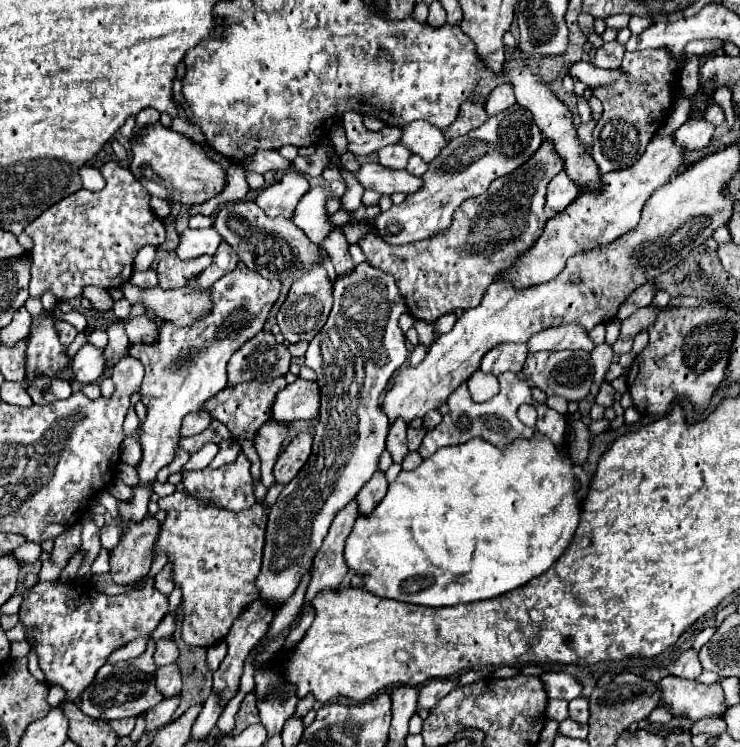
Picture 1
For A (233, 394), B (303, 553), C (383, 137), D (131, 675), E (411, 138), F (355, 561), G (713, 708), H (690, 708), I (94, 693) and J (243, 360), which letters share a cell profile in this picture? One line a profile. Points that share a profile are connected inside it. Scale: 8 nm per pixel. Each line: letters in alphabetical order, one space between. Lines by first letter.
A
B
C
D I
E
F
G H
J

